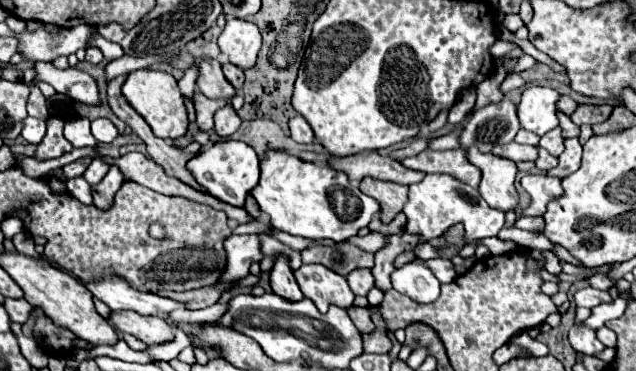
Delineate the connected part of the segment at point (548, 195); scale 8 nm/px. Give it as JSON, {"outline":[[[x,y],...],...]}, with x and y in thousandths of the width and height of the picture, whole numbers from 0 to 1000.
{"outline":[[[827,466],[818,482],[818,499],[833,520],[836,547],[830,563],[824,563],[822,577],[827,585],[840,585],[840,580],[852,580],[862,542],[881,531],[884,499],[881,482],[865,477],[865,472],[852,472],[852,466]]]}

